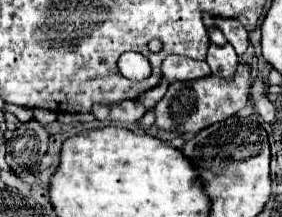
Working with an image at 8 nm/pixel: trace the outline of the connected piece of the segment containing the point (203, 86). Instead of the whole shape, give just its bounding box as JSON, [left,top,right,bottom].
[154,61,250,135]

